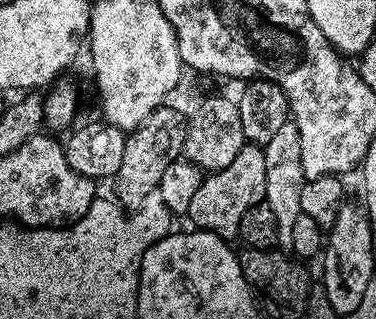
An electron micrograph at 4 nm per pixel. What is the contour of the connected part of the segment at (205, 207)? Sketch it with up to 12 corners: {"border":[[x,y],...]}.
{"border":[[264,146],[207,173],[186,216],[196,230],[239,237],[267,196]]}

